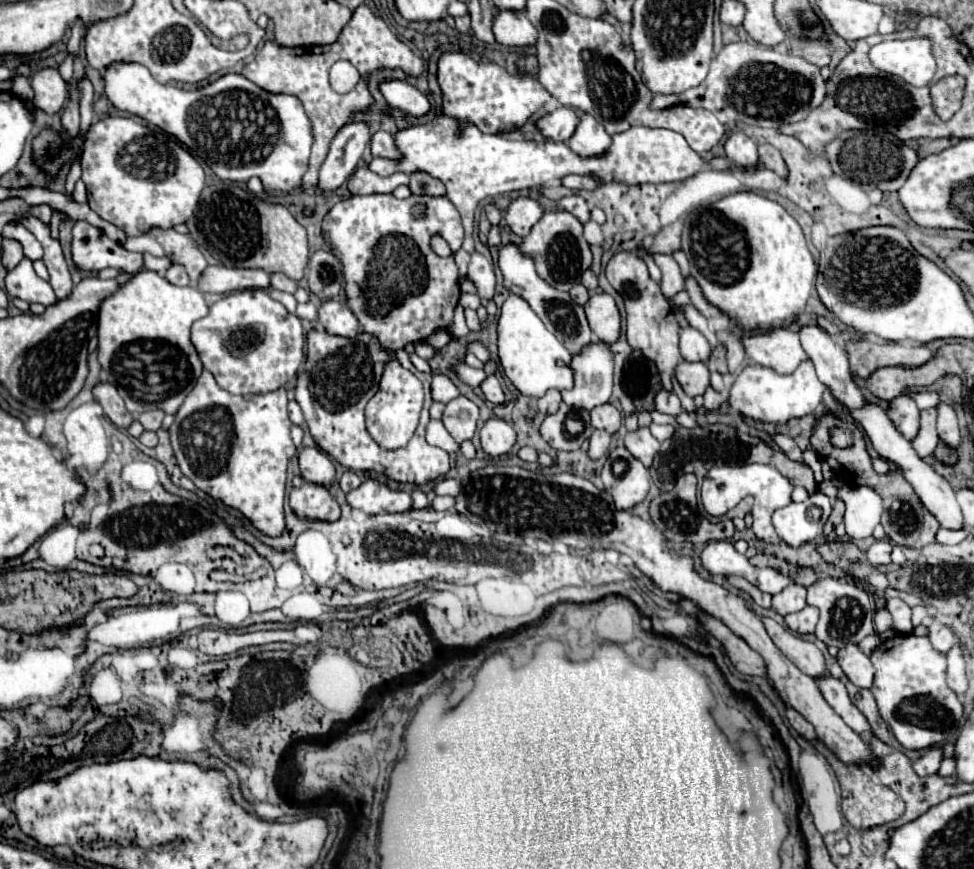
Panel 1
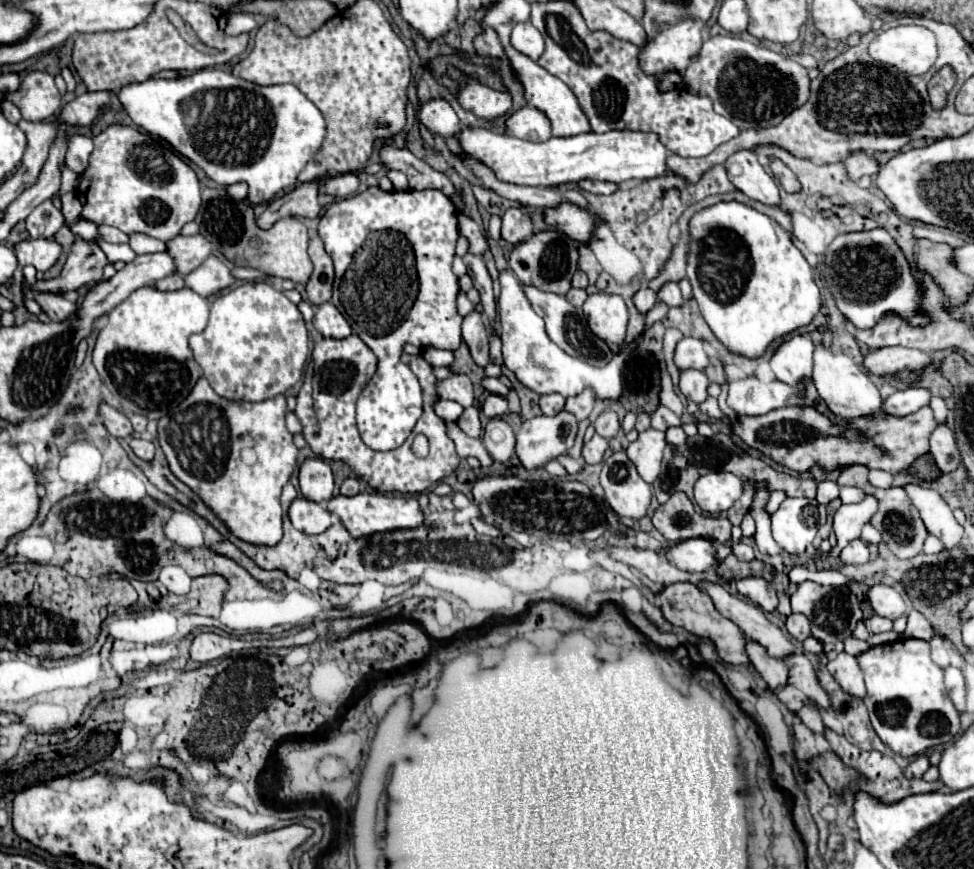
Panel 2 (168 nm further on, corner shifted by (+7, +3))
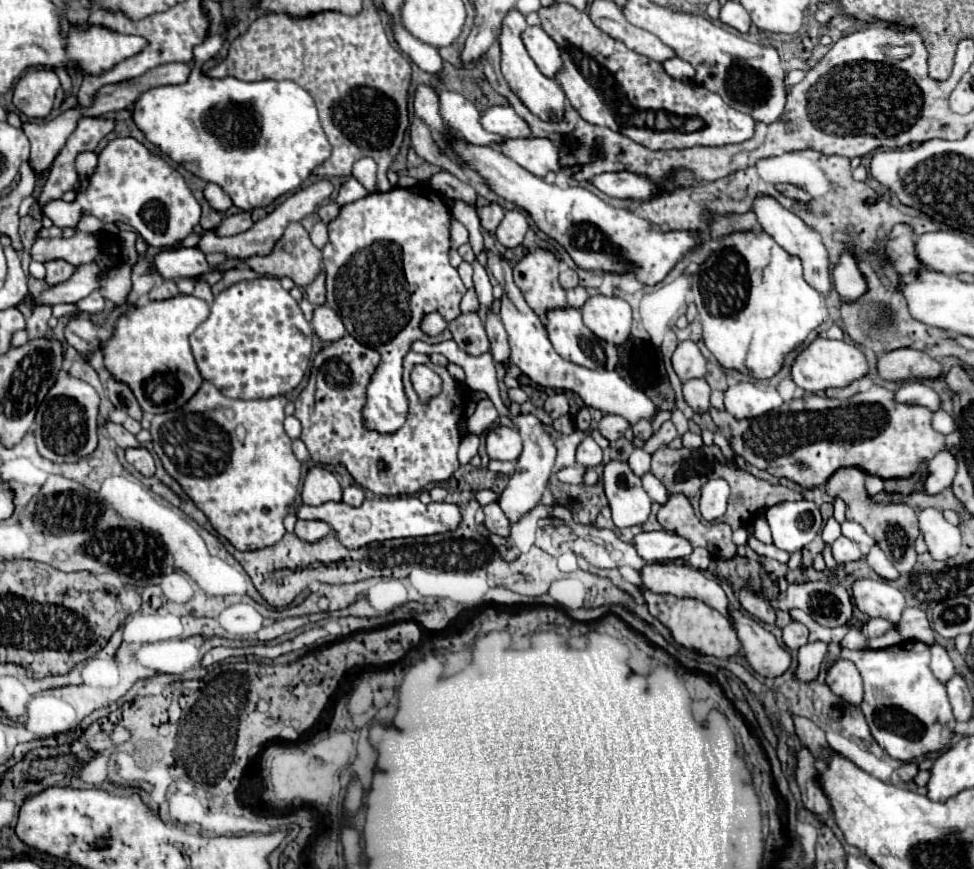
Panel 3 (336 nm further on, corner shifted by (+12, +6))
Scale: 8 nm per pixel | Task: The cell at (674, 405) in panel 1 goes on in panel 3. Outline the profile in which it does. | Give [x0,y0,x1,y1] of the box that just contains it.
[643,421,677,455]

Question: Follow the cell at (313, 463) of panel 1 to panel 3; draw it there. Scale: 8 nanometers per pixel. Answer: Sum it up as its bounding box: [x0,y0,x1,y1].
[301,465,343,505]

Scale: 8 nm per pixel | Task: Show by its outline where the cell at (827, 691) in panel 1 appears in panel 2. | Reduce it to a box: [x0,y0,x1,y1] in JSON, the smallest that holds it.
[786,654,832,710]

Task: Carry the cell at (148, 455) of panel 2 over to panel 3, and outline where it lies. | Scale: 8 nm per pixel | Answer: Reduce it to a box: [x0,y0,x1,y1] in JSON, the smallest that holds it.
[125,447,155,477]

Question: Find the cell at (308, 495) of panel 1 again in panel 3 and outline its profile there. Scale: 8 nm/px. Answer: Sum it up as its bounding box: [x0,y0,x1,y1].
[295,519,331,543]

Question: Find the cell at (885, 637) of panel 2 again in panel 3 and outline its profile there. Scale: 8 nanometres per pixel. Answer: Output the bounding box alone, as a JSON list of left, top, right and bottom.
[841,628,867,650]

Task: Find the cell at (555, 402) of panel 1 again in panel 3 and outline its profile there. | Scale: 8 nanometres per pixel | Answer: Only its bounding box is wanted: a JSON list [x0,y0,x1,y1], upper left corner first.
[545,393,569,419]

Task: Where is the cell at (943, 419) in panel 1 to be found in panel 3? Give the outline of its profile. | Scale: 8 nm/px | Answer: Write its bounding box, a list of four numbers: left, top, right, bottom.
[925,449,955,495]

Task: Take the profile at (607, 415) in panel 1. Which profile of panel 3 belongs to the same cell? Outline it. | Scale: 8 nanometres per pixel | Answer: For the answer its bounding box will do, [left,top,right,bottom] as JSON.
[599,415,629,443]

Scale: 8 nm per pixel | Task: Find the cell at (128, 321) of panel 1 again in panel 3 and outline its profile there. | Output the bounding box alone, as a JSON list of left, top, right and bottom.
[103,295,209,413]

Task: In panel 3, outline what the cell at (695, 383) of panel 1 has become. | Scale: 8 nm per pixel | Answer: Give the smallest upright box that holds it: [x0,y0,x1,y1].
[683,379,711,413]

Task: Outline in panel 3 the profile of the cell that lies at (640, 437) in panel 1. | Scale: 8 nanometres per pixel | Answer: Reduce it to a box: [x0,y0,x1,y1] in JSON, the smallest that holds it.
[643,473,669,505]

